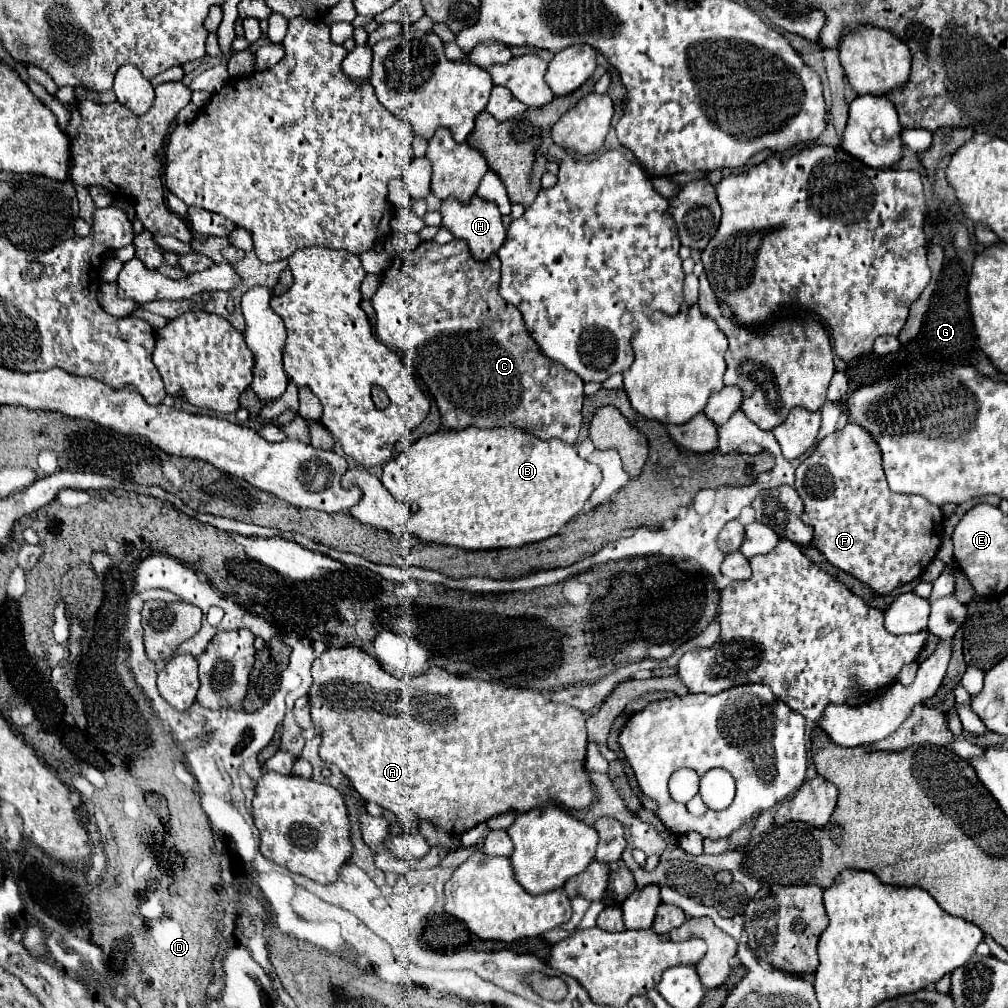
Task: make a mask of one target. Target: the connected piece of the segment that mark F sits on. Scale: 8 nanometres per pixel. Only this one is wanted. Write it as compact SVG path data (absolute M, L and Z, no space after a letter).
M847 423L841 431L827 435L797 467L795 477L795 487L805 503L803 521L815 529L813 547L817 547L831 565L871 585L875 593L887 595L895 587L915 581L935 559L941 545L941 533L935 527L935 521L943 521L941 509L919 495L901 495L889 489L881 467L881 451L861 427Z

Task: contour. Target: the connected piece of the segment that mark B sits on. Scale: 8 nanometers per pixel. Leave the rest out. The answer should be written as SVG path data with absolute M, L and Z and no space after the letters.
M469 427L469 429L463 429L463 431L437 431L437 433L431 433L431 435L425 435L417 441L413 441L403 453L399 453L397 457L393 457L389 463L383 465L381 483L387 487L387 491L391 495L395 495L395 499L399 499L399 503L406 503L411 506L417 505L418 509L416 511L409 507L411 515L407 520L407 529L413 535L417 535L419 539L429 541L429 543L441 543L441 545L471 549L471 551L489 551L489 549L503 549L503 547L523 547L523 545L537 543L541 539L557 535L559 533L557 527L563 527L567 521L571 521L573 517L577 517L583 511L585 501L597 489L597 485L601 483L601 471L593 463L581 459L577 455L575 447L563 443L561 439L539 439L539 437L529 435L527 431L523 431L519 427L501 427L501 429L475 429L475 427Z

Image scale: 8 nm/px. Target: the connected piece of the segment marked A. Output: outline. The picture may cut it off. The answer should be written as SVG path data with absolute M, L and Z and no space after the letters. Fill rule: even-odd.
M351 645L341 647L341 649L323 651L313 661L311 677L313 677L313 683L309 687L309 715L321 735L319 757L325 763L337 765L339 771L351 779L353 787L357 789L357 793L365 801L375 801L383 809L395 813L395 817L403 825L405 833L409 831L405 825L405 819L409 813L417 815L419 823L429 821L437 831L461 835L461 833L473 829L475 825L487 821L493 815L501 815L501 813L509 813L509 811L519 811L519 813L523 811L525 813L525 811L531 811L531 809L545 805L545 803L557 803L557 805L565 805L569 809L587 809L597 799L595 789L593 789L589 775L585 771L585 747L587 747L585 719L587 717L585 717L585 713L581 713L573 707L551 703L549 695L555 691L513 689L513 687L505 687L501 683L487 683L487 681L477 681L477 679L463 677L463 675L451 675L441 667L431 667L425 675L419 675L419 677L395 677L395 675L389 675L387 671L383 671L381 665L371 655L367 655L359 647L351 647ZM427 675L431 675L431 679L435 679L435 683L423 683L423 679L427 679Z

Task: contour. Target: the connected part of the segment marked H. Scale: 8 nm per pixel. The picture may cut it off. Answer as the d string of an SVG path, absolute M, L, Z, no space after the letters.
M479 197L471 199L471 203L467 207L463 207L461 203L455 203L455 199L445 199L441 203L441 217L443 217L443 227L449 229L457 239L463 239L469 245L469 251L477 261L483 261L483 259L489 259L491 255L495 255L507 239L507 231L501 223L501 213L499 213L497 205L483 201Z

